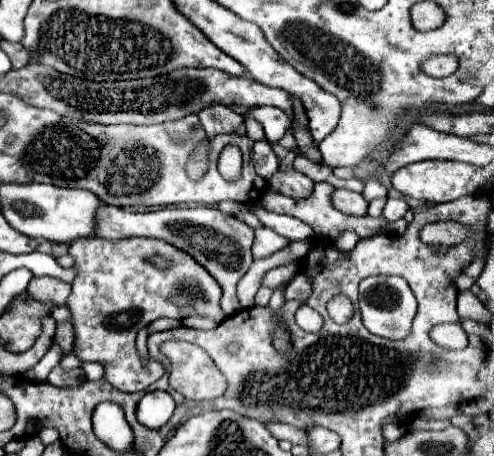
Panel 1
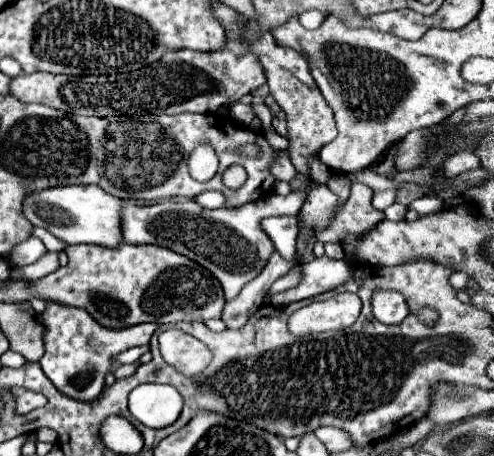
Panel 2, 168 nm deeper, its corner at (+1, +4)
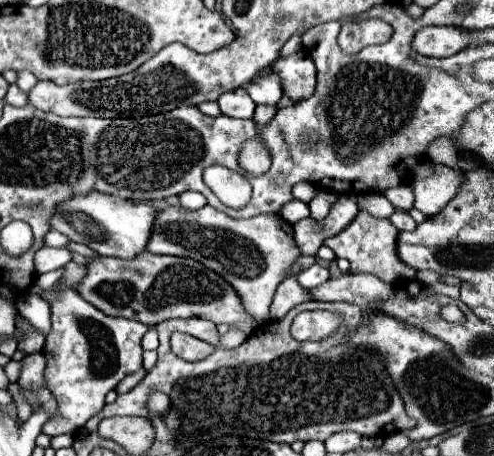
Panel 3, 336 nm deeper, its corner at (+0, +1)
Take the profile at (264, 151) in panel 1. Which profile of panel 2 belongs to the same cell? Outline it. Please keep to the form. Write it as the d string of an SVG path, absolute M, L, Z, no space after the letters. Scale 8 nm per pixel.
M279 152L277 158L275 158L275 164L273 164L273 176L277 180L283 180L283 182L291 182L295 176L297 176L297 170L293 168L291 160L287 158L287 152Z

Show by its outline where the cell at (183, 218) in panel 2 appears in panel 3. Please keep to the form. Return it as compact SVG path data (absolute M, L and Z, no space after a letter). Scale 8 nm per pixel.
M210 205L198 211L176 207L158 211L146 251L190 257L216 271L234 287L246 313L250 313L258 323L270 319L268 307L272 303L274 291L284 279L284 273L300 255L294 245L292 225L286 225L286 221L282 221L282 217L276 213L262 213L252 219L232 219Z

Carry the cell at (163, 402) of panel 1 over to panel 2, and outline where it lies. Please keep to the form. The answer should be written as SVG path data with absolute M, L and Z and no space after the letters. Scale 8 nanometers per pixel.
M139 384L129 394L131 414L149 428L165 428L181 414L183 398L167 384Z

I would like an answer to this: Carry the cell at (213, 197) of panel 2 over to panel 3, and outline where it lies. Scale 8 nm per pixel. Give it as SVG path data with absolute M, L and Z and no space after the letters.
M186 191L180 195L180 205L184 209L200 209L206 205L206 197L202 193L196 193L196 191Z

